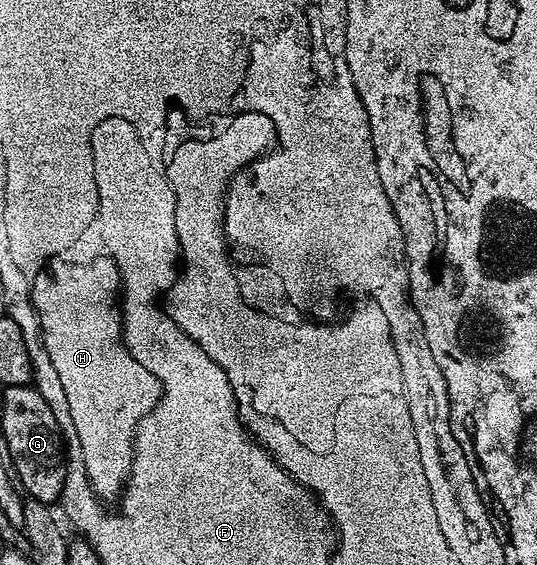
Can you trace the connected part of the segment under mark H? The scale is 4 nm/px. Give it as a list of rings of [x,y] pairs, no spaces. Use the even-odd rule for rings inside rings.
[[[94,262],[94,266],[65,266],[56,264],[50,275],[38,282],[34,295],[38,299],[36,312],[39,322],[46,329],[46,347],[49,359],[58,366],[60,385],[70,398],[70,411],[78,422],[78,434],[82,434],[82,447],[86,449],[86,466],[90,466],[90,478],[102,494],[114,494],[118,483],[130,464],[130,433],[134,422],[159,399],[154,377],[120,345],[120,324],[114,315],[114,289],[118,283],[115,265],[110,262]]]

